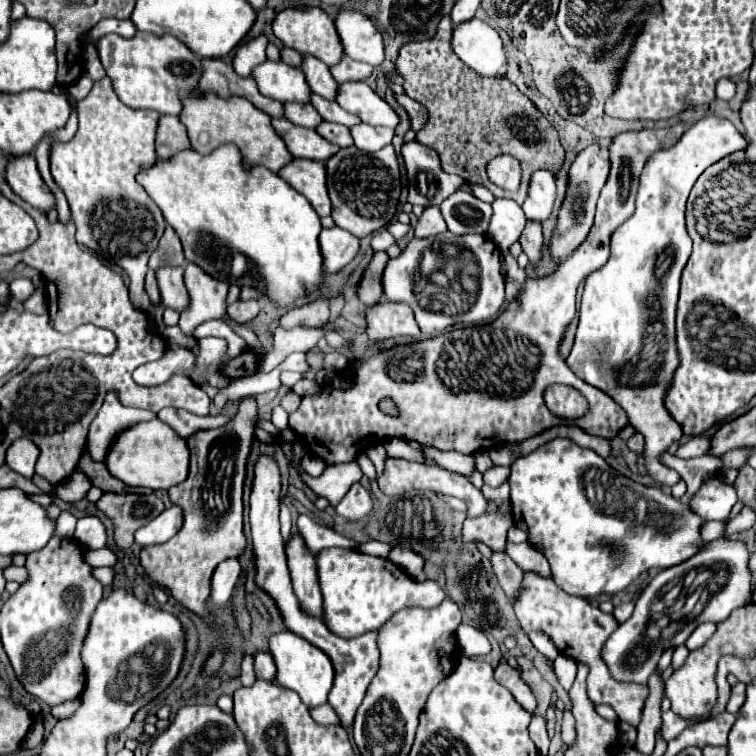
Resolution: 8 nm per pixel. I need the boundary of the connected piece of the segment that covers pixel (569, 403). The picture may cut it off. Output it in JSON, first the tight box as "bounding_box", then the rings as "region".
{"bounding_box":[544,385,588,421],"region":[[[550,385],[544,391],[544,401],[546,401],[546,407],[550,409],[550,413],[558,415],[560,419],[574,421],[574,419],[582,417],[584,413],[588,413],[586,399],[568,385]]]}

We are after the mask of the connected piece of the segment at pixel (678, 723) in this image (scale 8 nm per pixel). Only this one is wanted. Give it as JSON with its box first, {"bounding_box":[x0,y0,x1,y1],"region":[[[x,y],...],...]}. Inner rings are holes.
{"bounding_box":[658,711,692,743],"region":[[[662,711],[662,723],[660,723],[660,727],[658,727],[658,733],[660,733],[660,737],[668,743],[668,741],[672,741],[676,735],[680,735],[680,733],[684,731],[684,727],[688,727],[688,725],[692,725],[692,723],[680,719],[676,713],[672,713],[672,711]]]}

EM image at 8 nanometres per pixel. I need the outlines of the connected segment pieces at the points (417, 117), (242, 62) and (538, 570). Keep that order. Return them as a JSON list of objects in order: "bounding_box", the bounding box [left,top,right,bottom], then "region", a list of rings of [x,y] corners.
[{"bounding_box":[396,95,428,131],"region":[[[396,95],[396,101],[406,109],[408,117],[410,117],[410,125],[412,125],[412,131],[420,131],[420,127],[426,123],[428,119],[428,111],[414,99],[410,99],[408,95]]]},{"bounding_box":[232,35,268,77],"region":[[[258,35],[256,39],[242,43],[236,49],[236,55],[234,55],[234,61],[232,61],[236,73],[242,75],[242,77],[250,77],[252,67],[266,61],[266,45],[268,45],[268,39],[264,35]]]},{"bounding_box":[506,543,550,577],"region":[[[506,543],[506,551],[522,571],[532,571],[540,577],[550,577],[550,565],[546,557],[540,551],[534,551],[530,543],[520,543],[520,545]]]}]

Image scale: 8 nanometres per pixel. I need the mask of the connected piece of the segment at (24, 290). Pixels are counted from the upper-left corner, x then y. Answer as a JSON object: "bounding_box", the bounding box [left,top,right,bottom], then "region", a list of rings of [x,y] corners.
{"bounding_box":[8,277,34,301],"region":[[[18,277],[18,279],[10,281],[8,289],[10,289],[10,295],[12,295],[14,299],[18,299],[18,301],[26,301],[26,299],[34,293],[32,281],[30,281],[30,279],[24,279],[24,277]]]}

